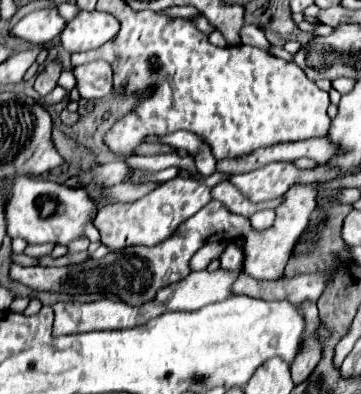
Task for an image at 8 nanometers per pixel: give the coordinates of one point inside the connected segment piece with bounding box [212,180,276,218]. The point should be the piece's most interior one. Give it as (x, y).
(233, 200)

